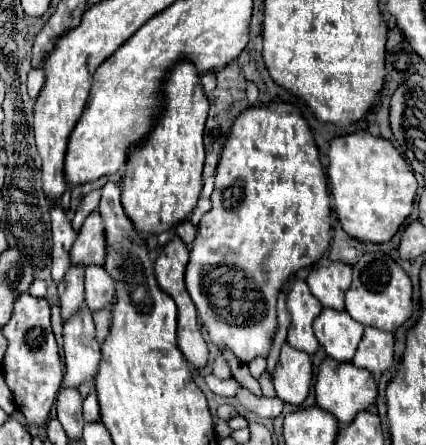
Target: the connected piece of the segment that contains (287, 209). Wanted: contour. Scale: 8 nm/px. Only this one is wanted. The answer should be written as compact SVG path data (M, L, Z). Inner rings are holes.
M270 102L262 108L248 108L244 110L238 118L236 124L232 126L232 132L226 140L226 146L222 150L220 162L218 162L218 170L216 170L216 188L212 192L212 210L200 220L196 238L194 238L194 246L190 252L190 262L186 268L186 288L188 294L192 296L198 316L204 324L204 328L210 334L210 340L220 348L220 350L230 350L242 364L248 364L250 360L254 360L256 356L268 356L270 348L272 348L272 338L278 326L276 320L276 300L278 300L278 292L282 290L282 286L298 274L298 270L304 270L308 266L314 266L326 252L326 248L330 246L330 192L328 192L328 182L326 182L326 172L324 166L320 164L320 154L314 142L314 136L306 124L306 120L302 118L300 112L296 112L294 106L290 104L282 104L282 102Z

